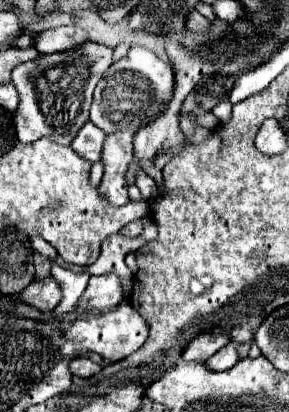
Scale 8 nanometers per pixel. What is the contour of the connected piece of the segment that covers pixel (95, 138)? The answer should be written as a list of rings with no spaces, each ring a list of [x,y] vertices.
[[[92,122],[84,124],[84,128],[78,132],[76,140],[72,142],[72,148],[78,156],[82,156],[86,162],[94,164],[100,160],[100,150],[102,150],[102,144],[104,144],[104,138],[106,134],[96,128]]]

